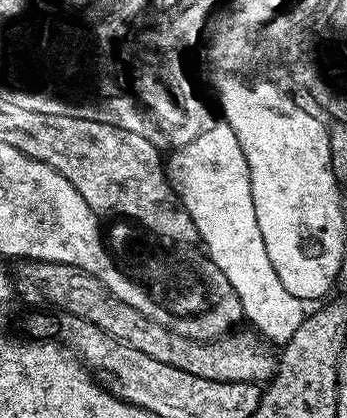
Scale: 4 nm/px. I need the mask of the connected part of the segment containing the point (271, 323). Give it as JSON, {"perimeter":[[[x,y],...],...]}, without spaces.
{"perimeter":[[[217,121],[201,137],[189,141],[189,145],[174,148],[166,160],[166,169],[170,181],[177,188],[182,207],[189,213],[196,225],[201,245],[207,249],[210,266],[221,269],[221,273],[233,285],[239,298],[239,306],[252,328],[272,345],[282,345],[297,333],[301,321],[305,317],[304,300],[293,297],[281,285],[281,277],[277,277],[277,269],[273,269],[273,261],[269,261],[269,253],[265,253],[265,240],[261,238],[261,229],[257,225],[257,209],[253,209],[253,189],[249,177],[249,161],[245,161],[245,153],[241,149],[239,134],[229,122]]]}

